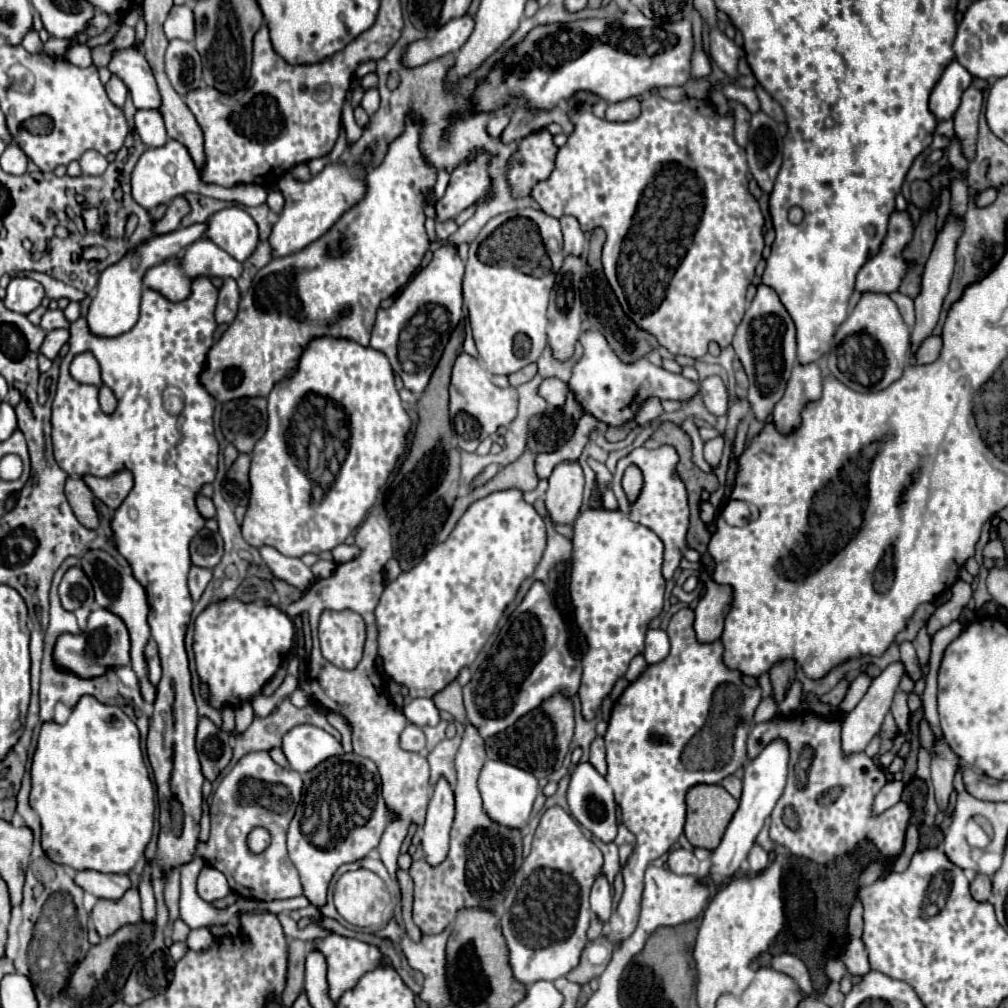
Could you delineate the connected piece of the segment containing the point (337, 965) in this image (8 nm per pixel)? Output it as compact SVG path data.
M330 933L322 939L314 939L310 943L310 949L316 949L320 951L324 957L326 957L326 965L328 965L328 973L326 973L326 981L328 981L328 997L336 1003L344 991L348 989L354 989L356 983L360 981L360 977L368 971L374 971L378 967L382 967L382 961L384 961L384 953L374 947L374 945L368 945L364 941L358 941L358 939L348 939L348 937L340 937L336 933Z

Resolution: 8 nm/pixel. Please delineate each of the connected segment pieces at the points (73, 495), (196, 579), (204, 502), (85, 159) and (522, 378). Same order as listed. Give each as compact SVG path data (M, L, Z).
M70 477L66 481L66 497L68 497L68 503L70 503L76 519L84 527L96 529L98 527L98 513L92 503L92 491L86 487L86 483L80 477Z
M192 567L190 575L188 575L188 587L190 587L190 595L194 601L200 599L200 595L204 593L206 585L212 579L212 571L210 569L202 569L202 567Z
M198 495L198 497L196 497L196 507L198 507L198 511L200 511L200 515L202 515L204 519L210 519L210 517L216 515L216 509L214 509L212 499L208 499L208 497L204 497L204 495Z
M86 151L80 157L80 167L82 167L84 175L102 175L108 167L108 161L104 155L100 155L96 151Z
M530 363L530 365L526 365L524 369L520 369L520 371L512 373L512 375L508 375L508 381L510 381L512 387L518 387L518 385L530 381L534 375L536 375L536 363Z

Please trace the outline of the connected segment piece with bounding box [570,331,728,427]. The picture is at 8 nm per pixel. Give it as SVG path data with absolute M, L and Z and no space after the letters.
M584 331L580 335L580 345L584 349L584 355L574 365L570 389L574 391L584 411L588 411L590 415L604 421L610 427L620 427L626 421L634 419L640 403L644 403L648 397L688 401L696 395L696 391L702 391L704 405L708 407L710 413L724 415L728 409L728 393L720 377L708 377L702 383L692 383L682 375L674 375L662 367L652 365L648 359L640 359L640 363L632 363L632 365L620 363L620 359L616 359L616 353L608 347L604 335L596 331Z

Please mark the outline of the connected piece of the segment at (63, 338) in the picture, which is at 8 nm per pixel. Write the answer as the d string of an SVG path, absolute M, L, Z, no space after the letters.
M54 329L54 331L50 331L46 335L42 347L40 347L40 353L46 355L48 359L54 359L60 353L62 345L68 341L68 337L70 337L70 331L68 329Z

